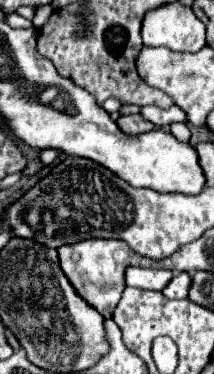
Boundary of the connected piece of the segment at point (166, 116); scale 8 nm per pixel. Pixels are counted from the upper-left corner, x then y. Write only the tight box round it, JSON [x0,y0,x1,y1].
[142,105,186,127]

